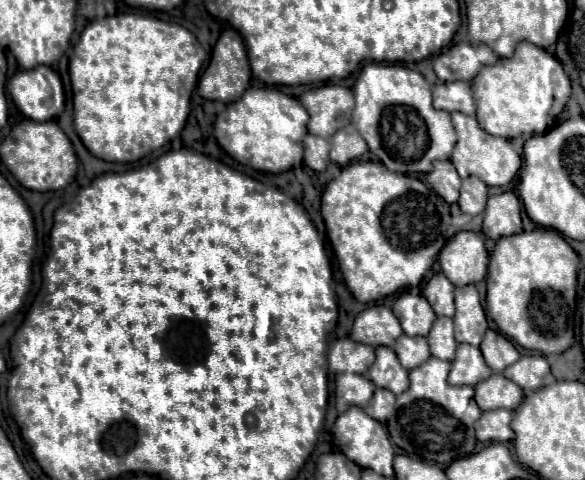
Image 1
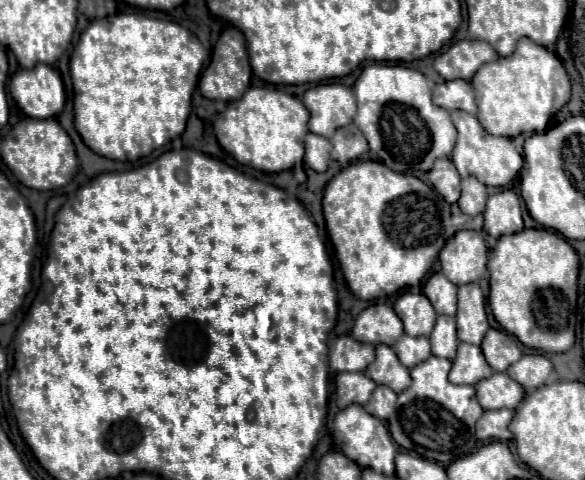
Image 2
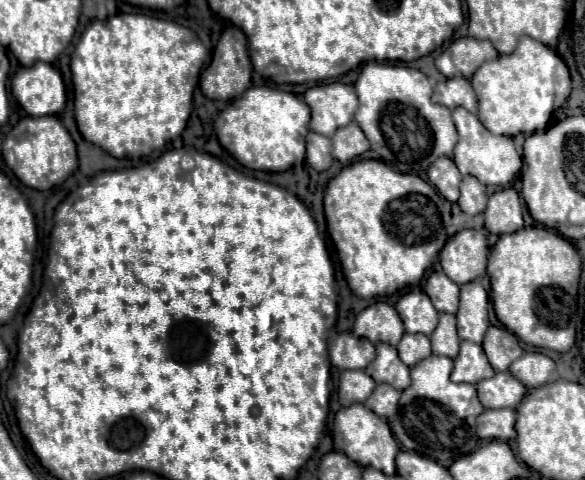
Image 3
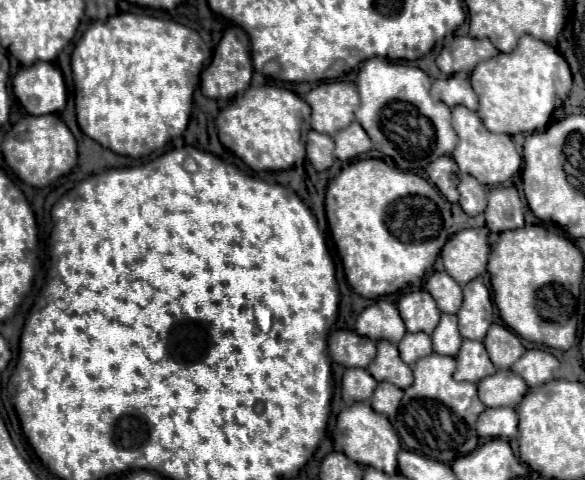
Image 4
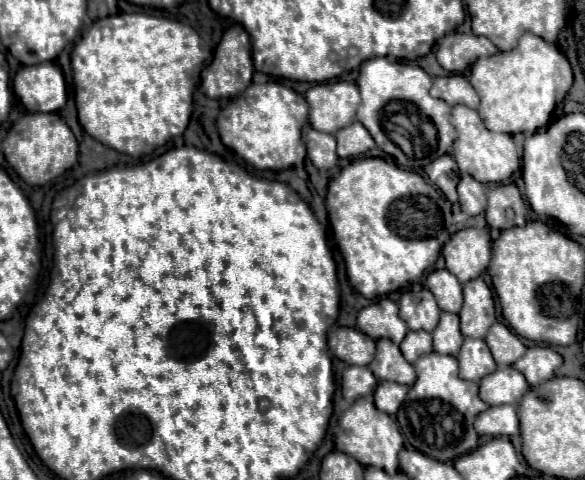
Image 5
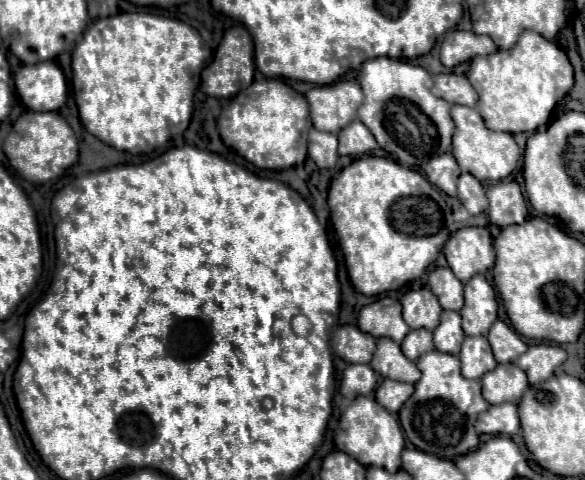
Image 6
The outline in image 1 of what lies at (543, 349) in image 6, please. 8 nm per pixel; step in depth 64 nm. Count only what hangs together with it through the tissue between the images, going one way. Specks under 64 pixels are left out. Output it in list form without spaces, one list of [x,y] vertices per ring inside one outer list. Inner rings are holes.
[[[522,356],[516,364],[504,370],[504,376],[516,382],[524,392],[542,388],[544,378],[550,374],[550,366],[542,356]]]

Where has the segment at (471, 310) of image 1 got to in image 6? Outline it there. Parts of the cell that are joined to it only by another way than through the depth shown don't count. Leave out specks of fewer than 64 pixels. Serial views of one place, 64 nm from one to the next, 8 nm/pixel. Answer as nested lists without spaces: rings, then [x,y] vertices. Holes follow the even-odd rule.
[[[472,276],[472,280],[464,284],[464,300],[464,308],[460,310],[462,330],[466,336],[486,336],[488,328],[498,318],[494,288],[484,276]]]

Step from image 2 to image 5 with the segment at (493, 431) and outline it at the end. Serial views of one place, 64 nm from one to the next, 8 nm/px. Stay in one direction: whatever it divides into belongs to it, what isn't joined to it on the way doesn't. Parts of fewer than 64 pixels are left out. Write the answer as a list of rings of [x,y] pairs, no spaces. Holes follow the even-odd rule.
[[[508,404],[492,406],[476,418],[474,428],[480,436],[516,436],[520,432],[516,408]]]

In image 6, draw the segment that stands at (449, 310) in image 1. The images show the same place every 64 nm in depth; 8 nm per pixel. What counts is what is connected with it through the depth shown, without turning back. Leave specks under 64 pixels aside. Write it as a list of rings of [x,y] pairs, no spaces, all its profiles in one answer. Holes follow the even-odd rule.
[[[436,268],[428,274],[428,288],[436,294],[444,310],[460,310],[464,306],[462,282],[452,274],[450,268]]]

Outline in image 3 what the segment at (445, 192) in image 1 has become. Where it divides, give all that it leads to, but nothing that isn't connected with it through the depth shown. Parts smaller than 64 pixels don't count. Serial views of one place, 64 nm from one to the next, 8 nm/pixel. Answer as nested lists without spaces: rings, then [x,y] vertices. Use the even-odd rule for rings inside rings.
[[[440,158],[432,164],[432,168],[428,168],[428,180],[438,188],[438,192],[450,200],[456,202],[458,200],[458,186],[460,186],[460,172],[456,168],[456,164],[450,158]]]

